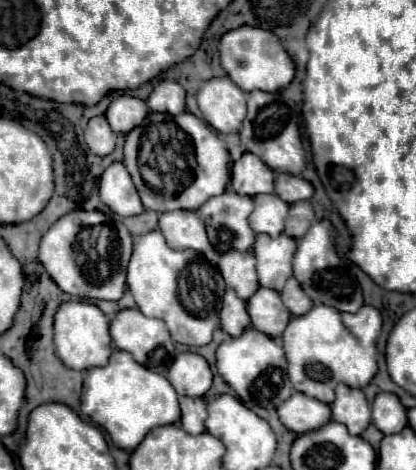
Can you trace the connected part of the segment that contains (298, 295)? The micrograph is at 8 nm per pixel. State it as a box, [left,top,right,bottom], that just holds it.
[281,278,313,316]

